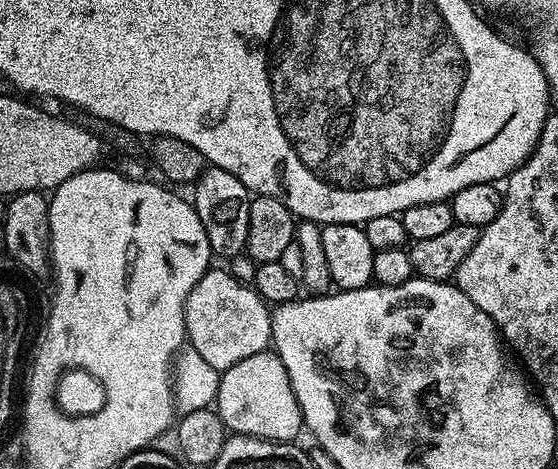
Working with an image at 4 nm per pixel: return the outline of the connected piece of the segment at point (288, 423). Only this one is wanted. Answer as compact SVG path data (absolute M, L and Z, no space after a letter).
M273 350L253 354L235 366L224 369L215 411L230 433L277 443L294 441L304 427L301 407L291 390L286 367Z

